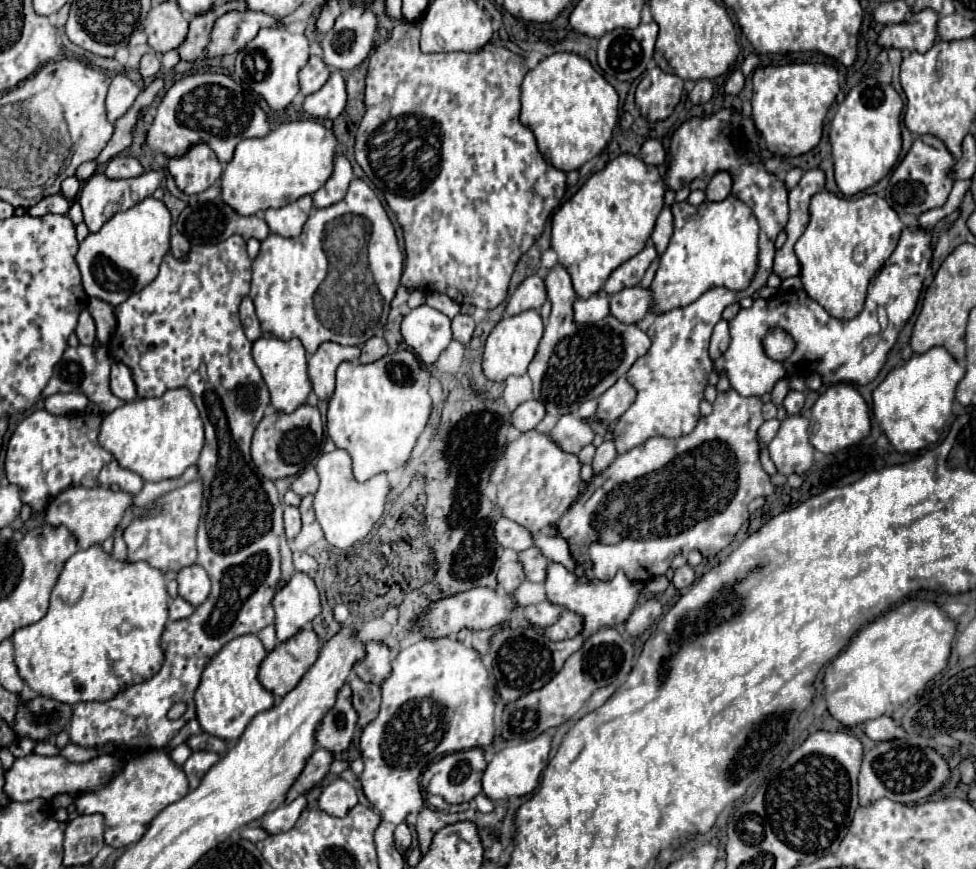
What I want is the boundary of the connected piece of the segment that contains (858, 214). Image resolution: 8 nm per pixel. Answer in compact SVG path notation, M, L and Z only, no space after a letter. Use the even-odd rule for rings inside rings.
M828 190L818 192L810 202L810 224L796 242L796 256L802 264L802 284L810 298L814 298L818 304L830 312L834 318L854 318L866 300L866 288L870 278L882 268L882 264L888 260L888 256L894 252L900 232L904 224L898 218L898 214L888 206L888 202L876 194L866 194L860 198L838 198L830 194Z

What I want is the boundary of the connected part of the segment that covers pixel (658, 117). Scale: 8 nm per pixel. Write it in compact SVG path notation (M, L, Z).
M658 66L648 70L646 76L640 80L634 100L640 108L640 114L648 122L662 122L672 116L674 108L682 98L684 80L662 72Z

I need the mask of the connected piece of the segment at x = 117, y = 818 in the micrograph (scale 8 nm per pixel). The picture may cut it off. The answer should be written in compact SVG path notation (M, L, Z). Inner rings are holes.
M152 750L140 758L130 760L122 774L108 786L102 786L88 794L80 794L74 804L78 814L102 814L106 844L114 848L124 848L138 842L148 830L154 816L162 812L168 804L184 798L186 792L188 780L184 776L184 770L176 766L164 750Z

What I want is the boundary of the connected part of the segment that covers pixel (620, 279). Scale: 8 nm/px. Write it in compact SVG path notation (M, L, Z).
M648 242L648 246L646 246L640 254L636 254L634 258L630 258L628 262L624 262L622 266L618 266L618 268L610 274L610 278L608 278L606 284L604 284L604 290L606 290L608 294L616 294L616 292L620 292L622 288L630 288L630 286L640 284L644 272L648 270L648 266L650 266L656 258L658 258L658 252L656 252L654 244Z

